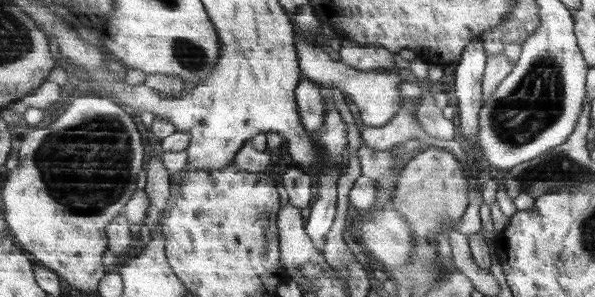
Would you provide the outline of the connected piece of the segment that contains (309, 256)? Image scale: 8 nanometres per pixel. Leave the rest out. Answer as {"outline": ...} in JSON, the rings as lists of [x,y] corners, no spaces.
{"outline":[[[292,204],[281,208],[278,226],[281,238],[281,265],[286,268],[288,276],[292,277],[298,268],[308,265],[309,262],[328,265],[326,257],[317,249],[306,225],[304,226],[300,208]]]}

